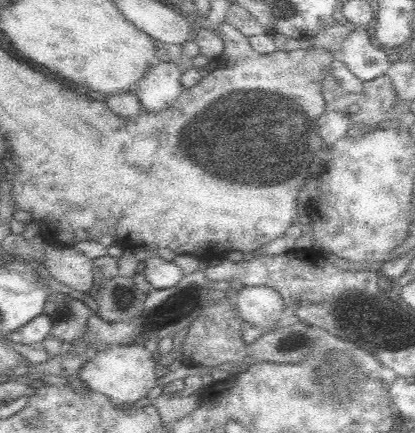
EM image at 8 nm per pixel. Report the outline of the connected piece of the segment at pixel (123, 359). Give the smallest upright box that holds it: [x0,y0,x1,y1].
[80,344,158,406]

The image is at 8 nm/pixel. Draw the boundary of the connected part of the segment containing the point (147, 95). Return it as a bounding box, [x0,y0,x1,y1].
[136,62,186,114]

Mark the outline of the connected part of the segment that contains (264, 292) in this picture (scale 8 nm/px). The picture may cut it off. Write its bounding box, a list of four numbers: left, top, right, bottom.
[234,286,286,332]

